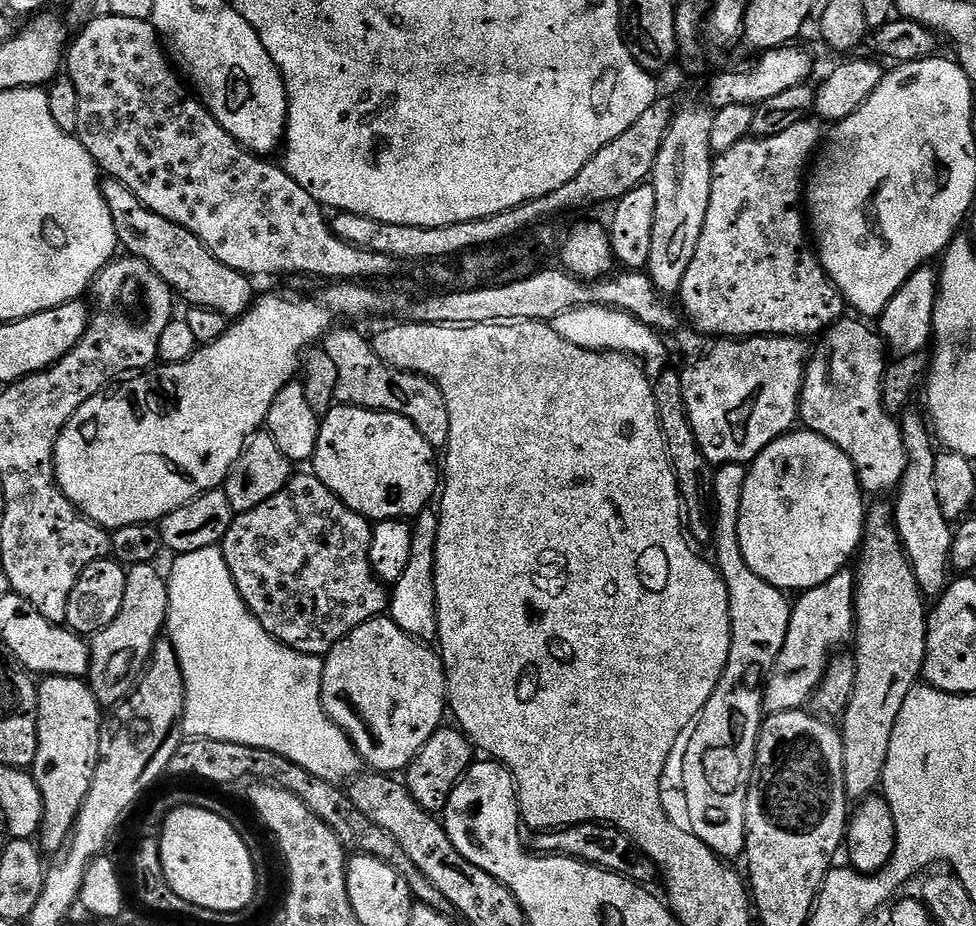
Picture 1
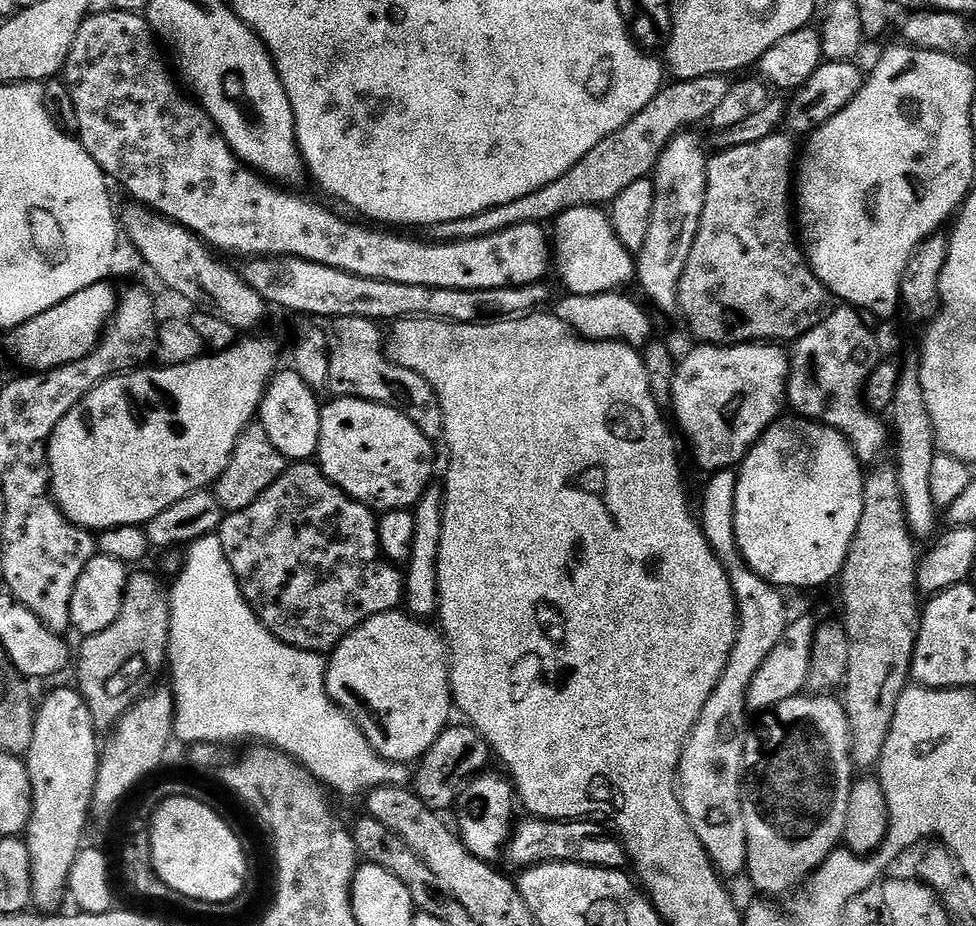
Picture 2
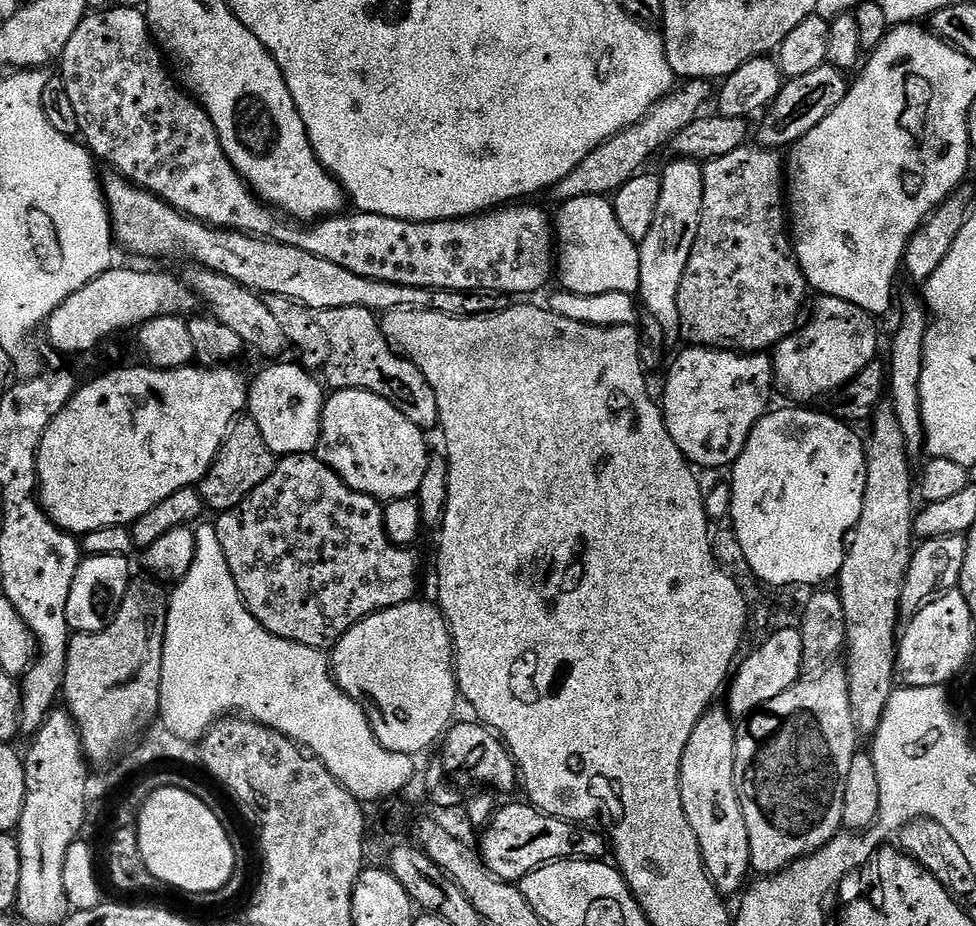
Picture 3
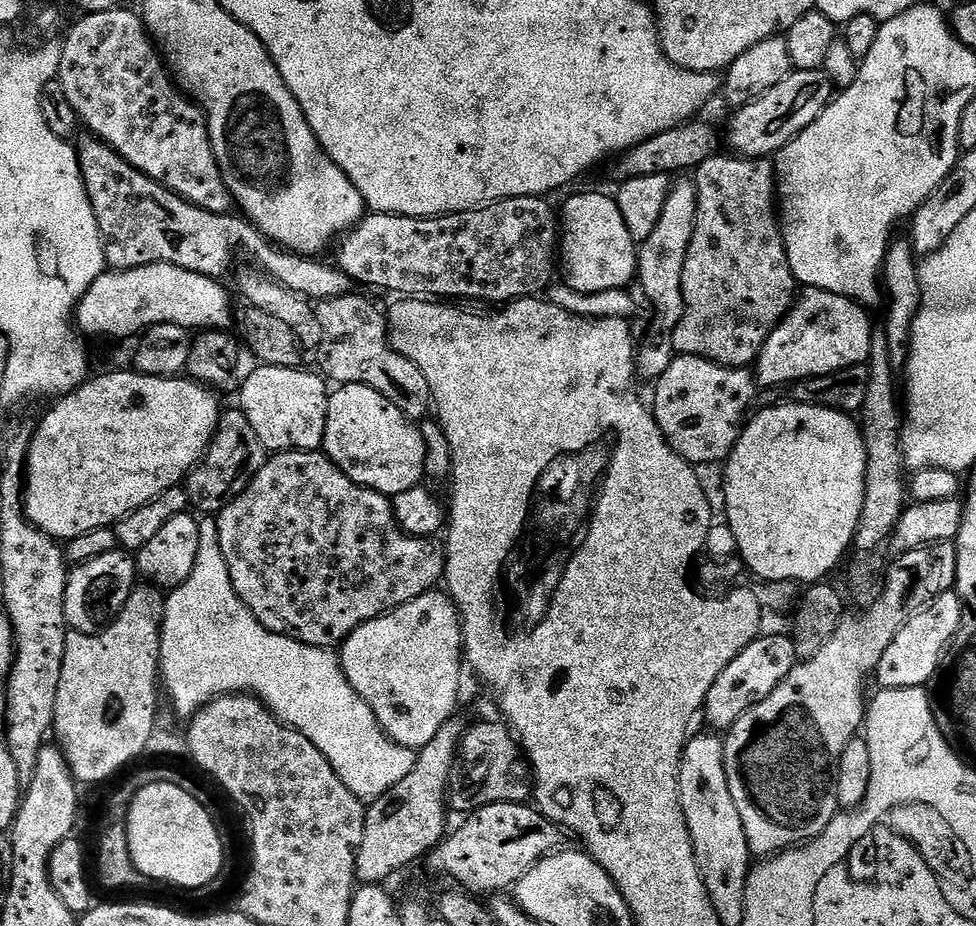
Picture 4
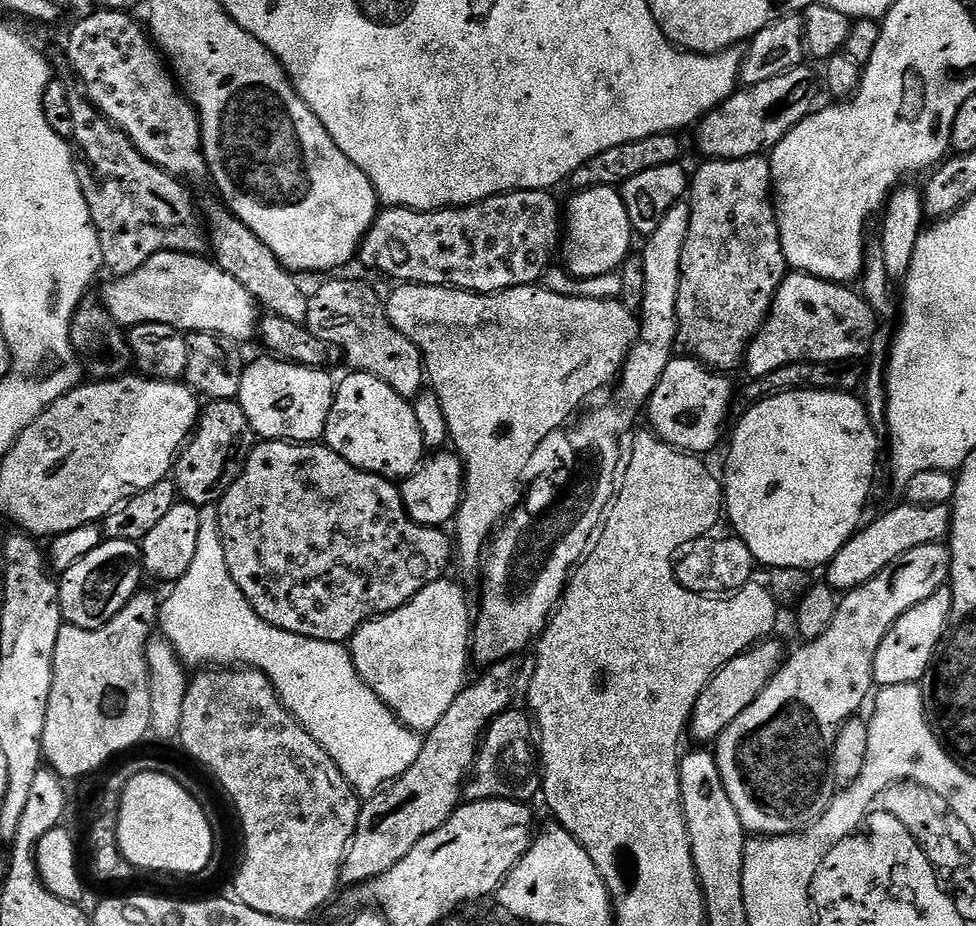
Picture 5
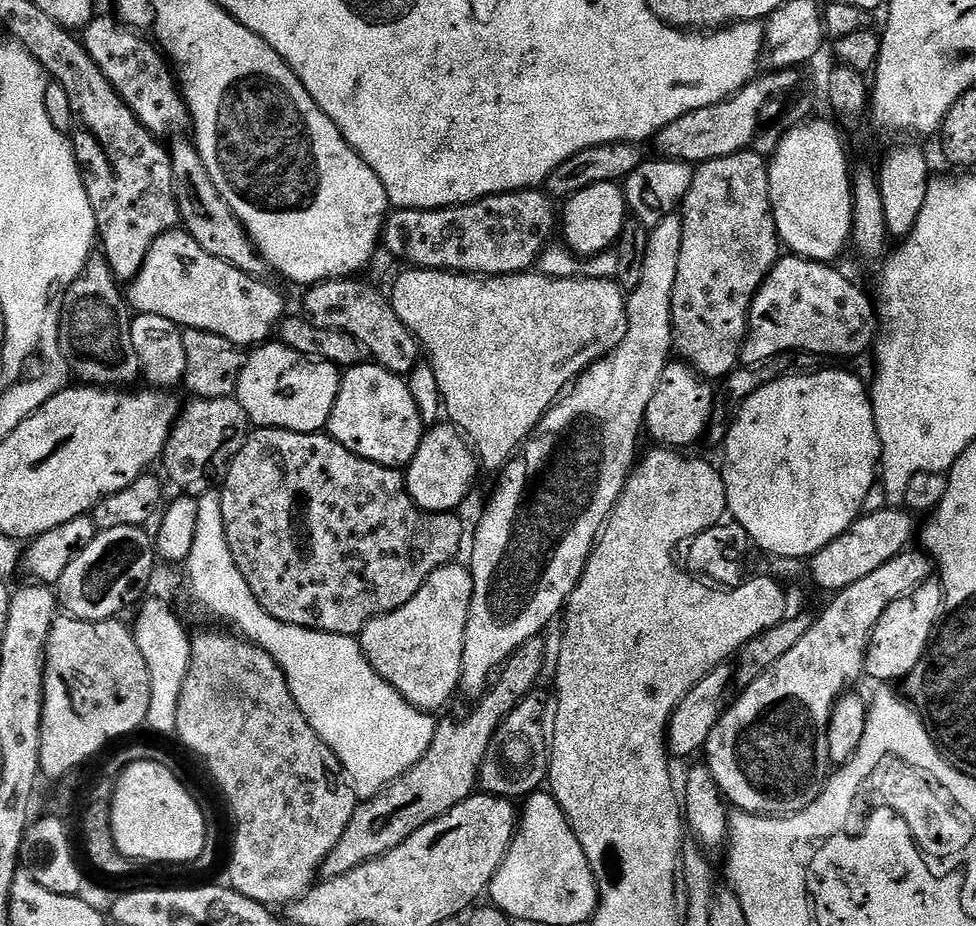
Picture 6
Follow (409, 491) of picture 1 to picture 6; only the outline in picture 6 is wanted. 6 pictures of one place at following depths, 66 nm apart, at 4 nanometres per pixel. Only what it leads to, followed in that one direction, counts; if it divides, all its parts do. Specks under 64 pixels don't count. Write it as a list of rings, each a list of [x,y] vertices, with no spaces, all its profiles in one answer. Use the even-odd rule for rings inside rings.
[[[368,362],[362,364],[362,366],[360,364],[349,367],[340,377],[338,398],[328,419],[327,435],[343,448],[350,449],[361,460],[368,461],[369,464],[393,470],[407,469],[414,456],[418,454],[418,446],[424,440],[426,431],[424,420],[418,414],[416,399],[412,397],[407,383],[399,375]]]

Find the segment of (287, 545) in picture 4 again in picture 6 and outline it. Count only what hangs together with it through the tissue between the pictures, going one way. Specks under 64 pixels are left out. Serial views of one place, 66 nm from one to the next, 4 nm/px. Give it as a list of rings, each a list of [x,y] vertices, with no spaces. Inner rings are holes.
[[[253,431],[249,435],[242,450],[234,458],[230,470],[224,476],[222,487],[219,489],[222,502],[222,522],[226,530],[226,542],[230,546],[230,554],[246,586],[250,588],[254,598],[260,603],[260,608],[266,610],[266,614],[282,621],[283,624],[310,628],[314,632],[329,632],[335,636],[356,638],[372,620],[406,606],[406,602],[410,602],[410,598],[418,594],[418,590],[426,582],[426,578],[430,578],[434,569],[453,563],[459,557],[456,555],[460,552],[460,539],[464,536],[464,528],[460,525],[459,518],[456,517],[456,514],[421,512],[413,504],[408,494],[405,477],[399,471],[379,468],[376,464],[369,464],[368,461],[361,460],[351,450],[343,448],[327,434],[271,431],[268,433]]]

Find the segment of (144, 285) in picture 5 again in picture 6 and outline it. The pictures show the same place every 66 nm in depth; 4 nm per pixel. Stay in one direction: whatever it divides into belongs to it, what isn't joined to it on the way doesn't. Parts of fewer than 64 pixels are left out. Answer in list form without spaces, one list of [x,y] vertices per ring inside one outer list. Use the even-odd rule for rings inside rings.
[[[173,230],[162,234],[154,242],[154,246],[148,251],[148,257],[144,259],[144,265],[135,280],[131,281],[129,292],[126,292],[126,300],[133,304],[140,312],[148,316],[161,316],[172,324],[181,324],[181,329],[194,332],[209,332],[215,336],[221,336],[241,350],[251,349],[253,346],[263,346],[269,343],[268,336],[277,331],[282,317],[285,315],[284,304],[280,301],[278,293],[270,288],[263,288],[253,277],[239,272],[238,269],[224,264],[206,254],[190,238],[190,234],[183,230]]]

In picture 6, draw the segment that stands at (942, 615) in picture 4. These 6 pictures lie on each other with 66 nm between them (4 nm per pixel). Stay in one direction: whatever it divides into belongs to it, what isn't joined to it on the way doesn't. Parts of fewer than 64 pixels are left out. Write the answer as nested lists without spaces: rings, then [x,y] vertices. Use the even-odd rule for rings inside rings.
[[[939,591],[911,592],[902,600],[896,600],[882,616],[868,643],[864,671],[876,682],[903,681],[915,668],[919,668],[932,637],[942,620],[942,596]]]

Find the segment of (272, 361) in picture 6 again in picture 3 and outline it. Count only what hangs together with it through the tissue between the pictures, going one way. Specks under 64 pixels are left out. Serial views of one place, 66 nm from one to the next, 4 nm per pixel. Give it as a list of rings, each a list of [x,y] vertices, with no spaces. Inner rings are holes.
[[[269,363],[269,368],[257,380],[251,381],[247,415],[258,422],[258,430],[262,430],[262,438],[266,438],[266,446],[270,446],[273,456],[283,458],[315,453],[320,442],[325,389],[322,384],[320,389],[317,377],[299,363],[280,363]]]

